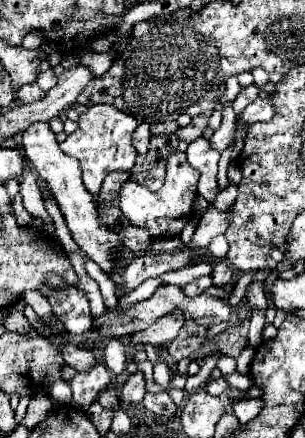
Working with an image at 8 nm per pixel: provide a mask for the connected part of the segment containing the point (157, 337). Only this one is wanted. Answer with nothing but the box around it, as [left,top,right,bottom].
[130,310,184,346]

